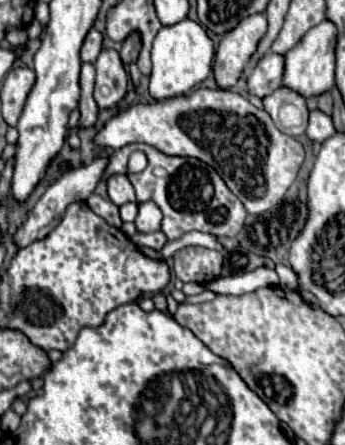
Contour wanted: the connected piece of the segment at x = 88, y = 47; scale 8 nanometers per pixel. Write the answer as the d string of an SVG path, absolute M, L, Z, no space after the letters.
M91 29L85 37L83 47L81 47L81 61L83 63L95 63L101 49L103 49L103 35L97 29Z

